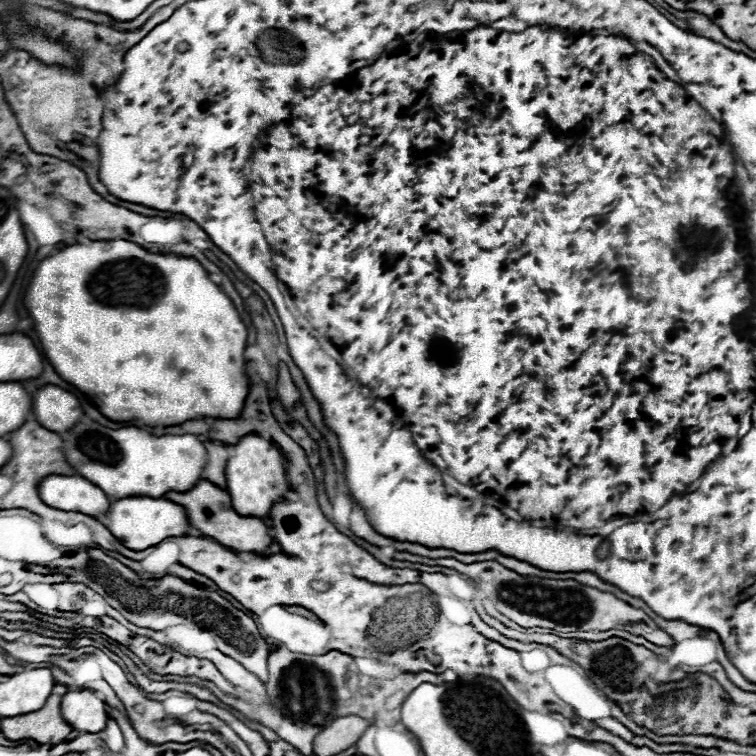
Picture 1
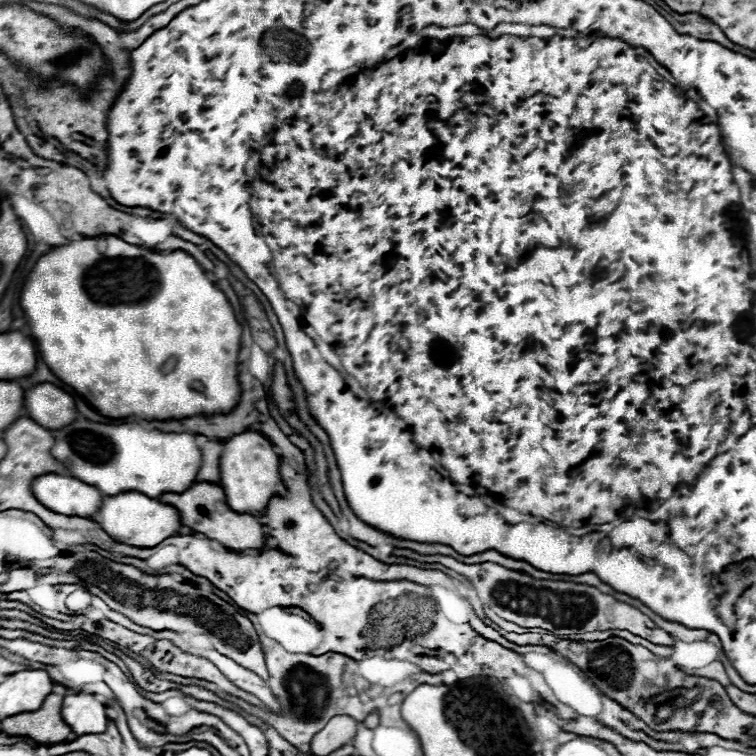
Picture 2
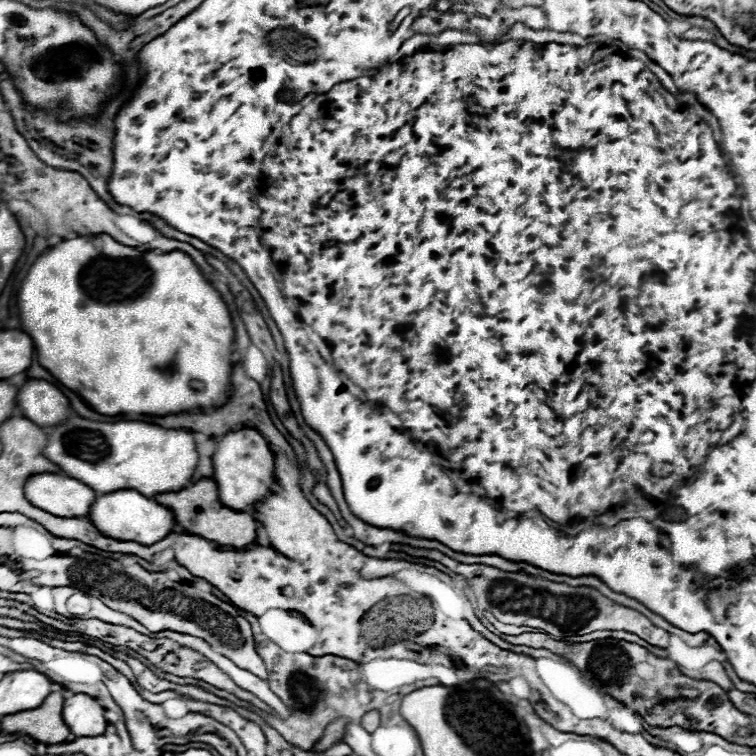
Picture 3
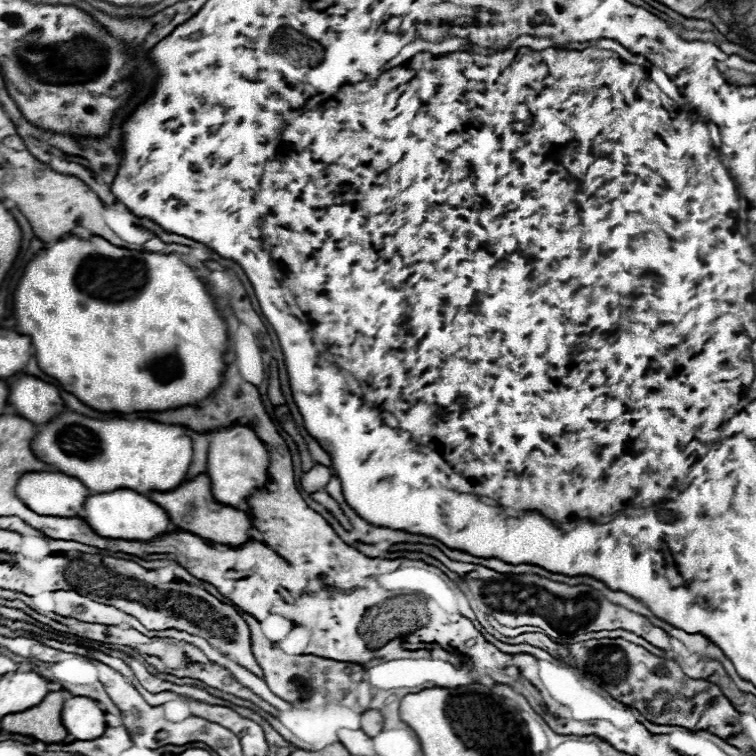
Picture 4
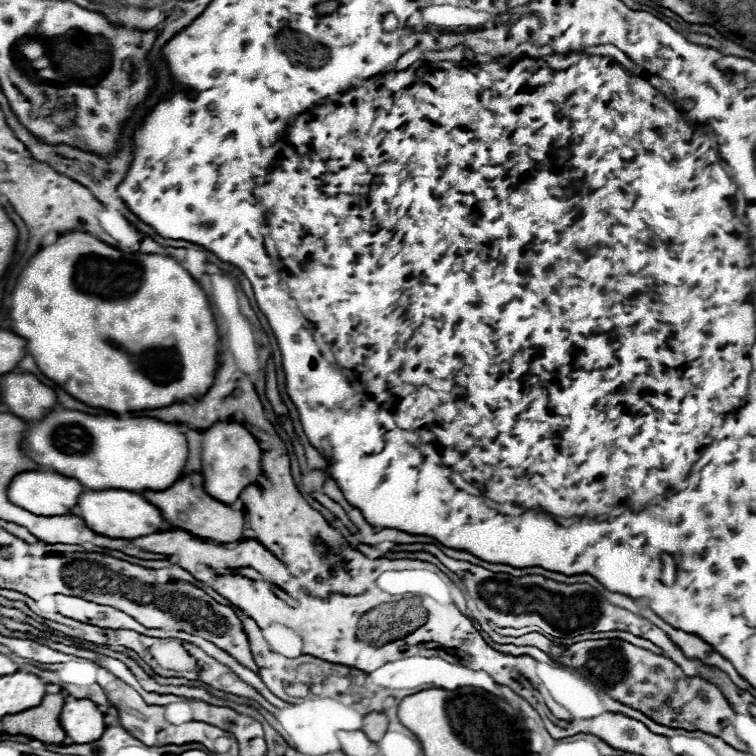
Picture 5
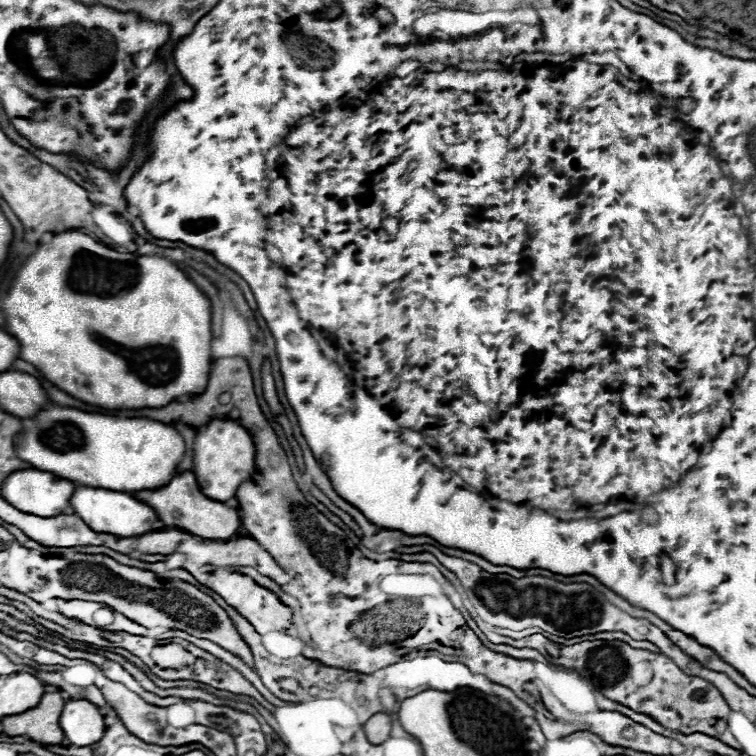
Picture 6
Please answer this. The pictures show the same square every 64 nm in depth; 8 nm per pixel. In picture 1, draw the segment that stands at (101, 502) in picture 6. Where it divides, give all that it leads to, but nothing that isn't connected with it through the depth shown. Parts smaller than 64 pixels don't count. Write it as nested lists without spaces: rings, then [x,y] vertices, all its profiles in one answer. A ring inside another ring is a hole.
[[[118,498],[110,500],[110,512],[98,518],[126,548],[130,550],[144,550],[168,536],[184,536],[188,534],[188,516],[184,506],[166,500],[166,498]]]

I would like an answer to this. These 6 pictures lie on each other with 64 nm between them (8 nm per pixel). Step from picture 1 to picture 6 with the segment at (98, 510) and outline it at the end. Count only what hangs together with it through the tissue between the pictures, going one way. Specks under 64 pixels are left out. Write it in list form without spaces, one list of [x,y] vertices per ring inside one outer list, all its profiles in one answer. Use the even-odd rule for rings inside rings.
[[[20,470],[6,478],[2,496],[8,504],[22,512],[48,518],[62,514],[70,506],[74,490],[74,482],[58,478],[52,472]]]

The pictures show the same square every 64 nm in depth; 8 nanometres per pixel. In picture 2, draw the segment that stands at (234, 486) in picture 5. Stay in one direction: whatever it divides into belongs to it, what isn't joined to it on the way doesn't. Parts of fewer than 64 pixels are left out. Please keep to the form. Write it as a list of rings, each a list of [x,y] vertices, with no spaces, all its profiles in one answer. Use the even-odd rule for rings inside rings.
[[[242,432],[224,442],[224,454],[220,458],[220,476],[226,502],[238,514],[264,512],[270,498],[278,494],[278,486],[282,488],[280,458],[272,450],[270,440],[266,440],[258,432]]]

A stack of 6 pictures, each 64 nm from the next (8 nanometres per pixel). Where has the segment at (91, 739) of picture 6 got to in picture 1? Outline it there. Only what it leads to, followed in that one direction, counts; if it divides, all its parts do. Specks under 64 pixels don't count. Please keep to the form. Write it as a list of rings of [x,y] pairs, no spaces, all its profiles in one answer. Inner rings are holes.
[[[68,690],[62,696],[62,718],[78,732],[100,732],[106,728],[106,702],[92,690]]]

